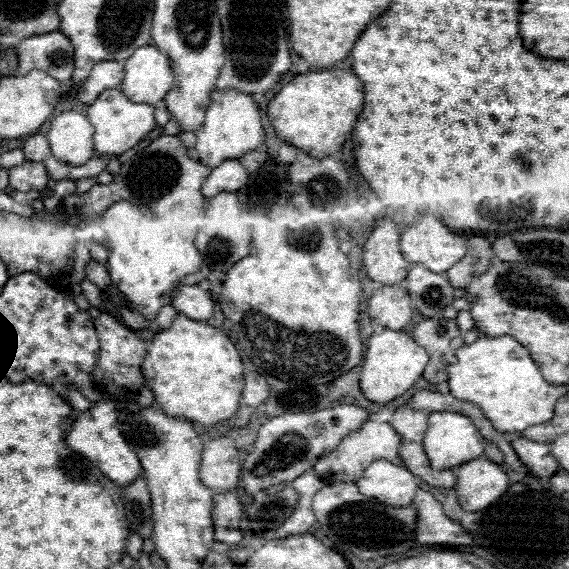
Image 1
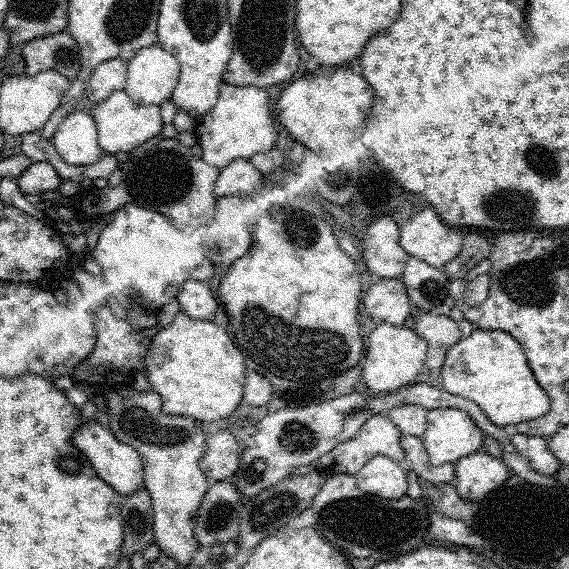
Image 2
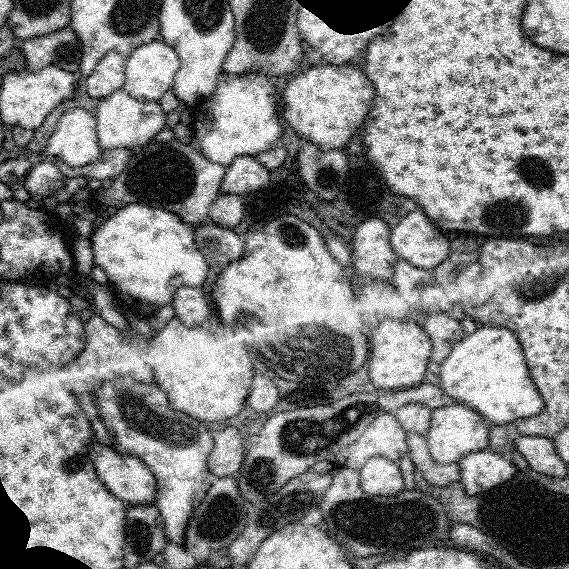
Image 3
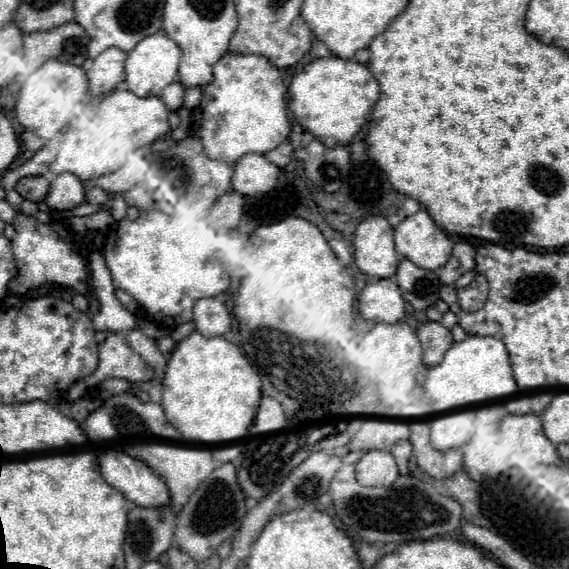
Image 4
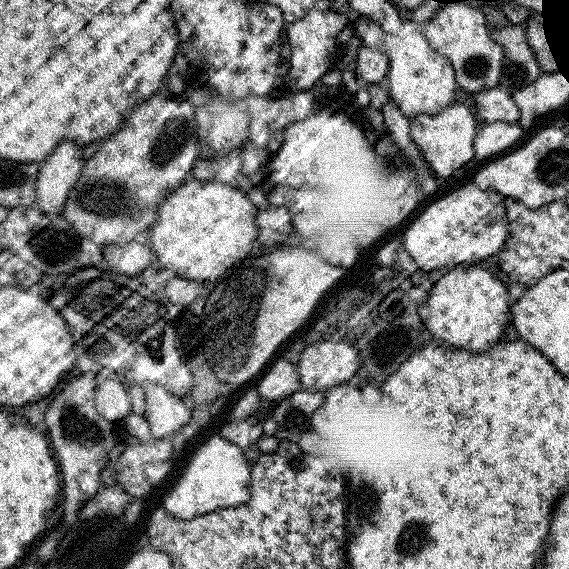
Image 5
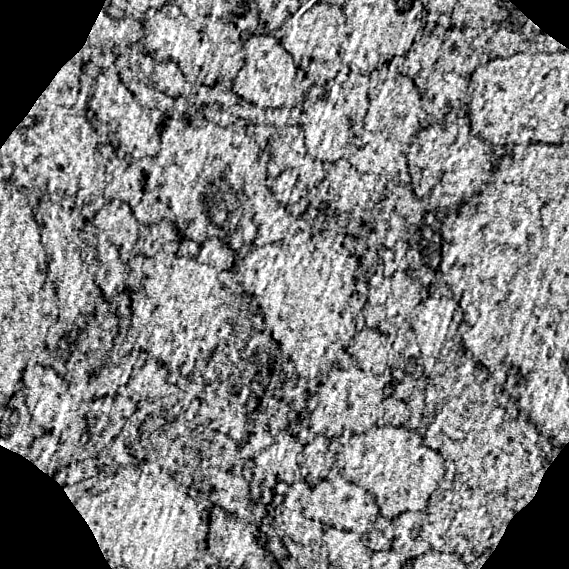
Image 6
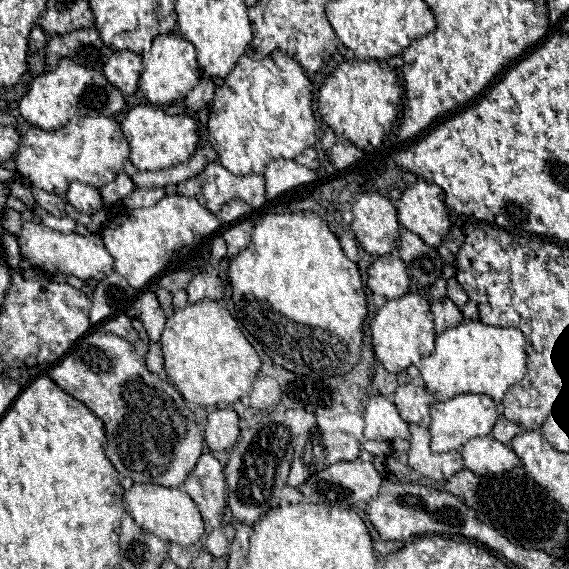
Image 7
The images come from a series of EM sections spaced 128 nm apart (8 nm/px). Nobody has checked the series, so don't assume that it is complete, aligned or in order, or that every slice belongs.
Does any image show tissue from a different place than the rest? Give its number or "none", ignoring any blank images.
none

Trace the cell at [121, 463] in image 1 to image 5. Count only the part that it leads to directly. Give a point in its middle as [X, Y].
[57, 175]

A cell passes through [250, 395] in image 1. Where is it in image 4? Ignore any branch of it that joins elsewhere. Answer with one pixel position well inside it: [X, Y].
[270, 419]

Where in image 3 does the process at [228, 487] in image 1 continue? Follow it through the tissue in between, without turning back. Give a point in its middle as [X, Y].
[227, 459]

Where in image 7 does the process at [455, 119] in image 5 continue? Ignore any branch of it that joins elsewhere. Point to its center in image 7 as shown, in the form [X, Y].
[159, 142]

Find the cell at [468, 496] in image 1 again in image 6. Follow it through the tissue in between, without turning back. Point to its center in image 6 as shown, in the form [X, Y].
[345, 550]

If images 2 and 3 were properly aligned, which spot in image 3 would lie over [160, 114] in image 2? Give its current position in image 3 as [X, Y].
[158, 113]

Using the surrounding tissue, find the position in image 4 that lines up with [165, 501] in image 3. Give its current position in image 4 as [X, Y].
[163, 491]

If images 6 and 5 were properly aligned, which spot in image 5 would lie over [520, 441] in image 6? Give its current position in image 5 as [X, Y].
[317, 553]

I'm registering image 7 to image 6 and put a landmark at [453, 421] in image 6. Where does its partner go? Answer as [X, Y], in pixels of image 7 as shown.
[495, 288]

